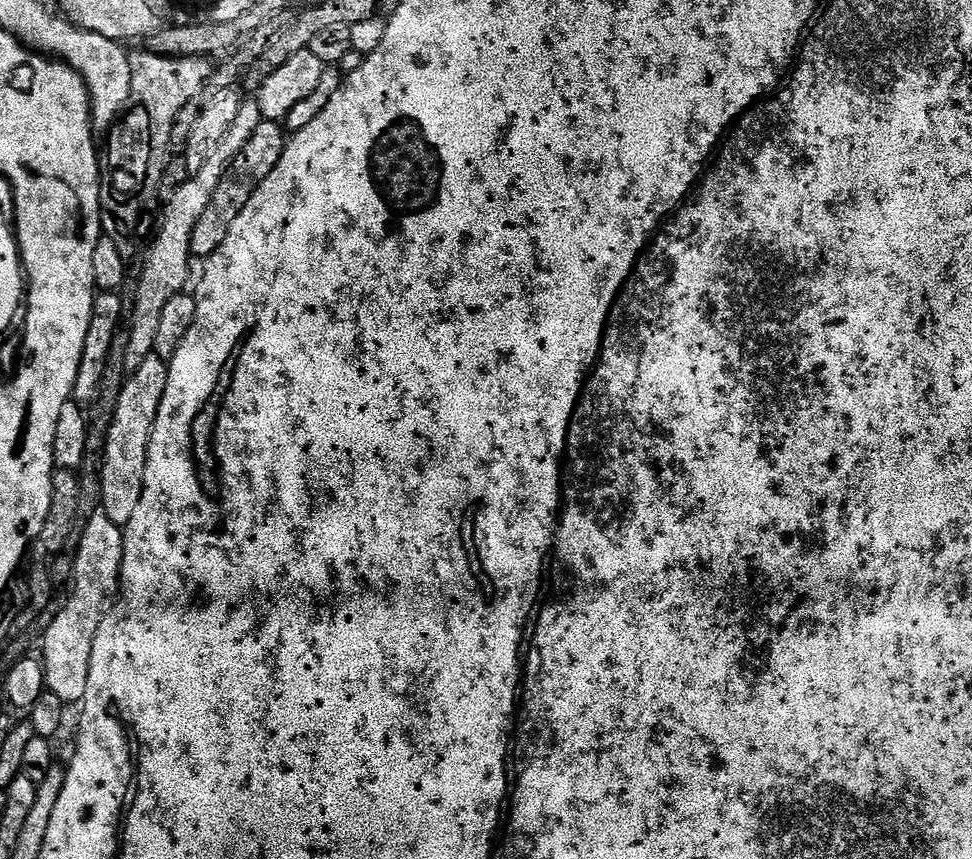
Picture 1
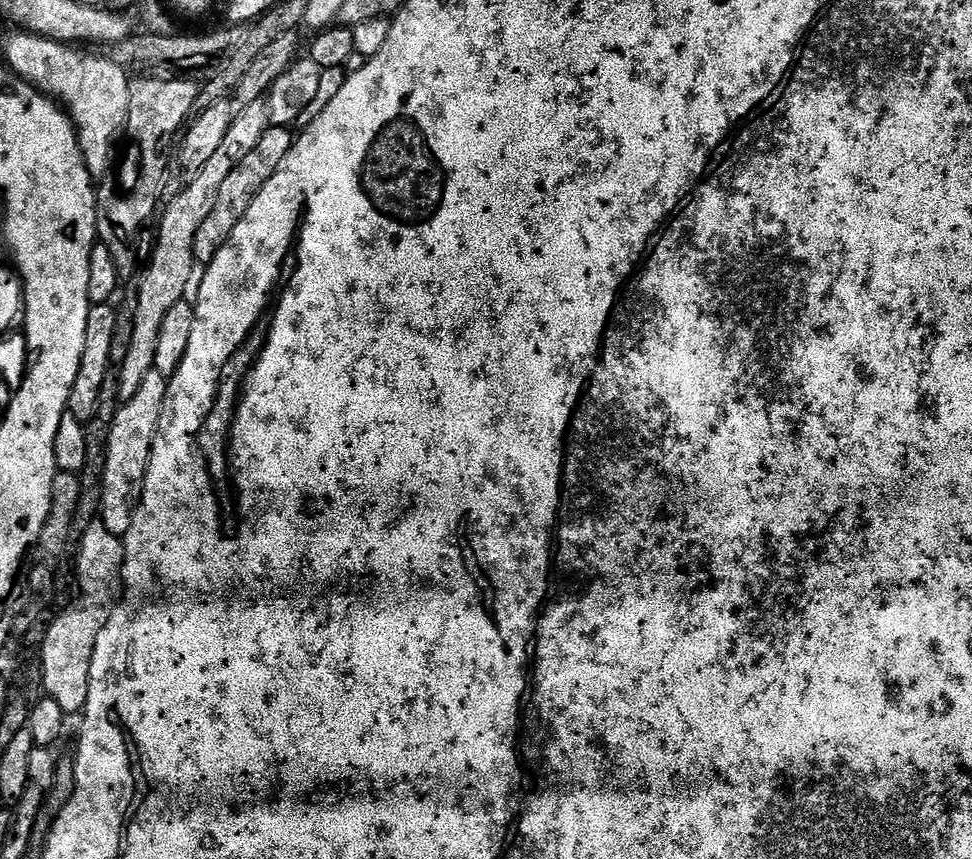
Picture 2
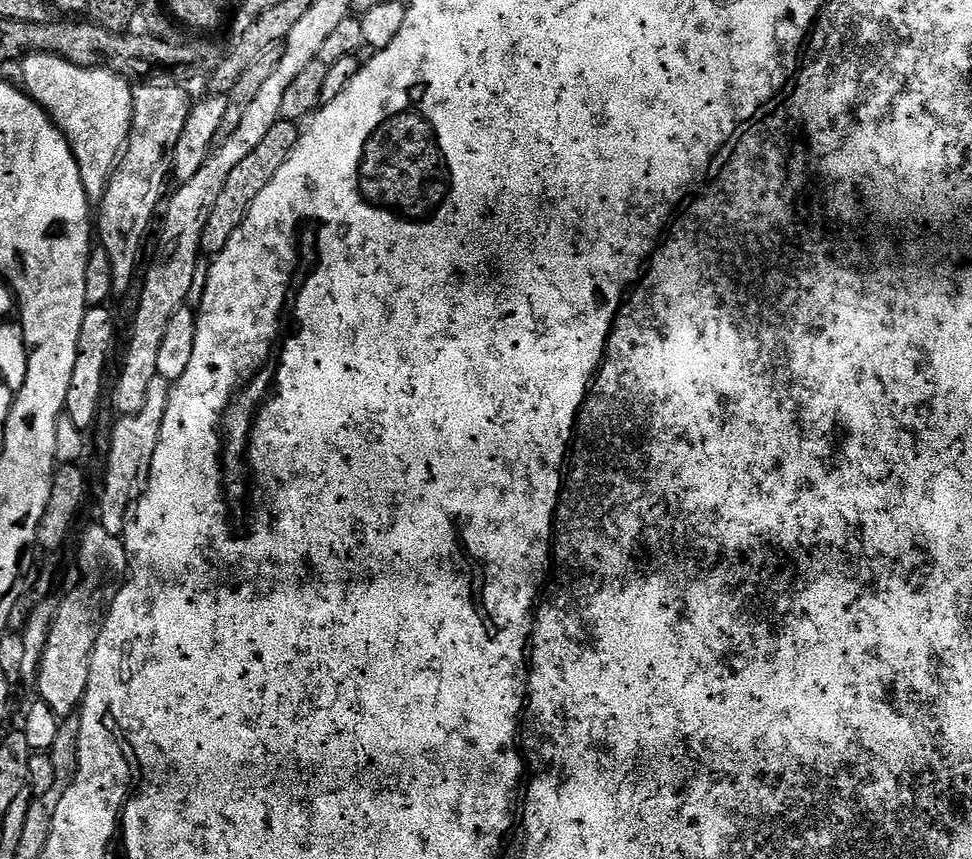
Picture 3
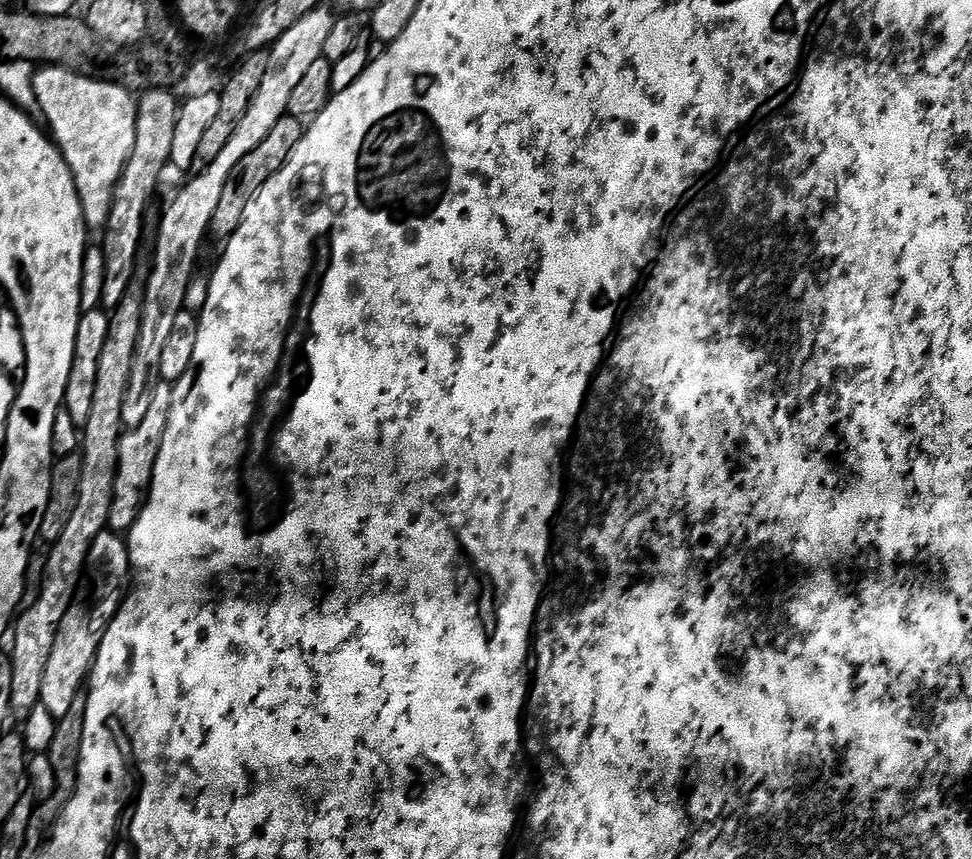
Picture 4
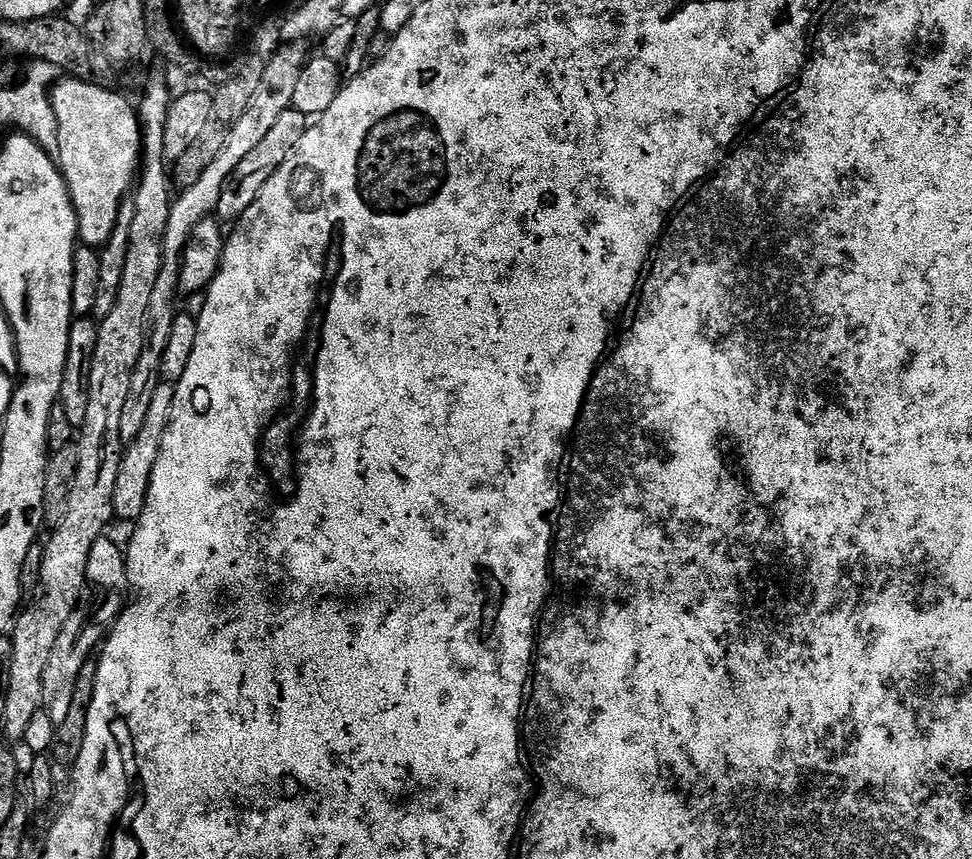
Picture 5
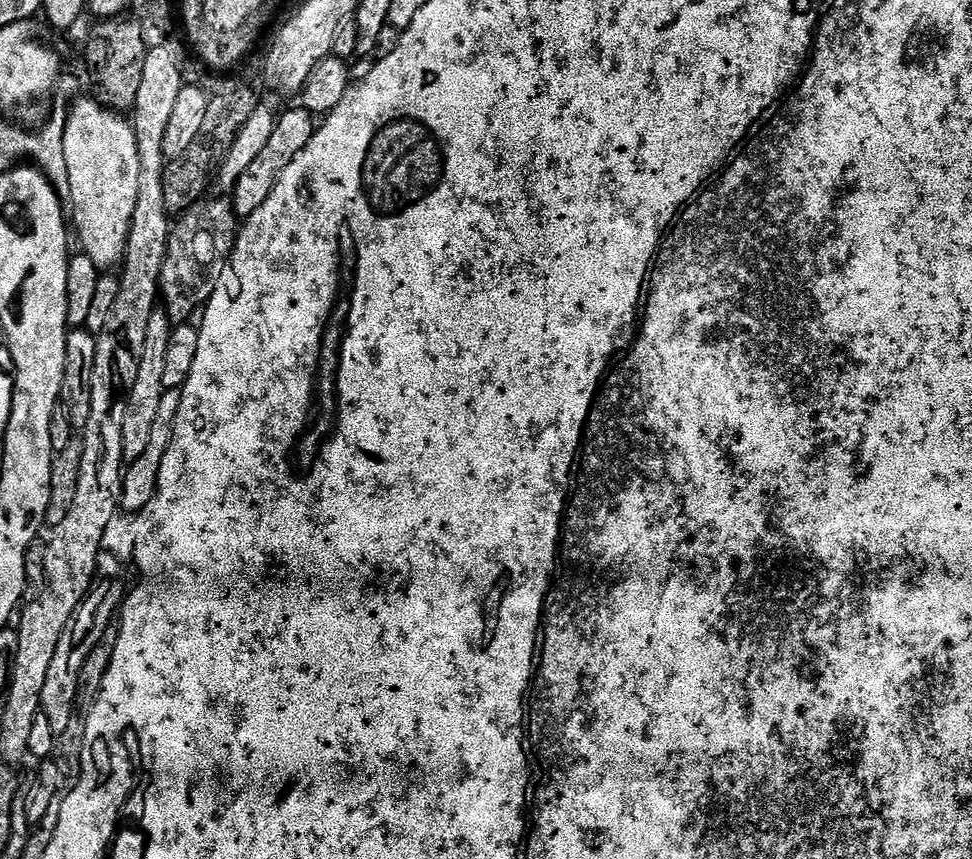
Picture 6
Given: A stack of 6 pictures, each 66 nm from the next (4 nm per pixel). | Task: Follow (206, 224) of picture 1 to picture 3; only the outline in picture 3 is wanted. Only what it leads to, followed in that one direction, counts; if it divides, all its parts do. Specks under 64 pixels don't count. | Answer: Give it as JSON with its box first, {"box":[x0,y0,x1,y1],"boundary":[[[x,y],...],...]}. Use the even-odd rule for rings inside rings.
{"box":[200,120,301,257],"boundary":[[[277,120],[274,126],[270,126],[266,138],[258,142],[256,149],[246,158],[242,158],[242,162],[238,162],[234,170],[230,170],[230,178],[226,178],[226,186],[222,186],[222,194],[218,194],[218,202],[214,202],[214,210],[210,210],[210,218],[202,230],[200,250],[205,257],[216,257],[226,246],[226,242],[230,242],[230,234],[238,230],[256,195],[271,182],[282,162],[286,162],[286,158],[300,141],[300,133],[301,129],[293,121]]]}

